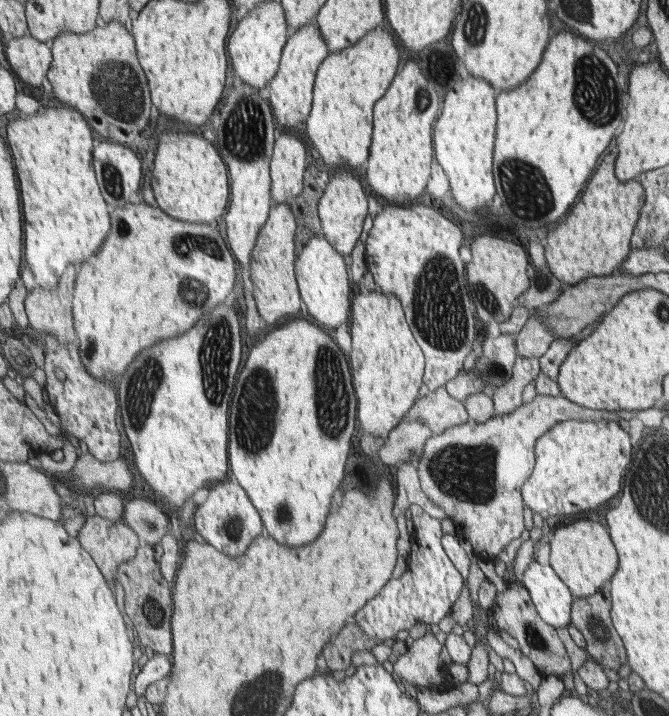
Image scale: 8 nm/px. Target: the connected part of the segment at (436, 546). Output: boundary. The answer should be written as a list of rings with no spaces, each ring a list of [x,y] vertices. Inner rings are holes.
[[[413,505],[410,507],[411,519],[414,523],[414,531],[412,534],[412,546],[407,559],[407,571],[399,579],[390,579],[385,588],[378,593],[377,597],[371,598],[353,617],[354,621],[360,626],[360,630],[364,631],[366,636],[383,643],[386,639],[395,639],[398,632],[402,630],[410,630],[416,624],[427,625],[428,627],[436,624],[444,616],[448,616],[452,610],[452,604],[458,600],[460,592],[462,592],[462,576],[460,571],[454,566],[450,557],[446,554],[442,546],[442,522],[440,519],[426,512],[421,506]]]

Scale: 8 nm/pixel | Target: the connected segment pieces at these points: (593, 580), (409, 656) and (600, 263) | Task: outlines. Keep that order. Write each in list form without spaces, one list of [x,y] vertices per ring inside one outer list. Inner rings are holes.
[[[594,517],[568,525],[562,523],[553,533],[554,539],[550,541],[550,566],[557,571],[575,595],[592,596],[604,585],[609,584],[619,565],[617,546],[614,546],[610,526],[602,526],[602,522]]]
[[[432,632],[412,642],[406,654],[394,662],[394,672],[399,678],[426,689],[441,688],[450,685],[447,668],[440,662],[443,645],[436,640]]]
[[[608,151],[597,173],[590,178],[590,185],[546,238],[547,264],[552,274],[566,286],[576,285],[590,277],[612,275],[628,257],[628,232],[632,234],[637,227],[646,195],[639,180],[618,182],[616,161],[616,152]]]

